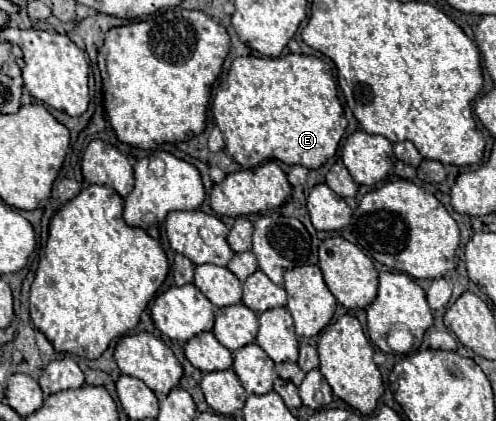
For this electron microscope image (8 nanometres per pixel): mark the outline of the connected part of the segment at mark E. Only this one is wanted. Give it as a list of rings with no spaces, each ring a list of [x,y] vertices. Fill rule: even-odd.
[[[306,54],[236,58],[212,100],[212,116],[224,134],[226,152],[242,168],[280,160],[316,170],[336,154],[346,130],[330,66]]]

